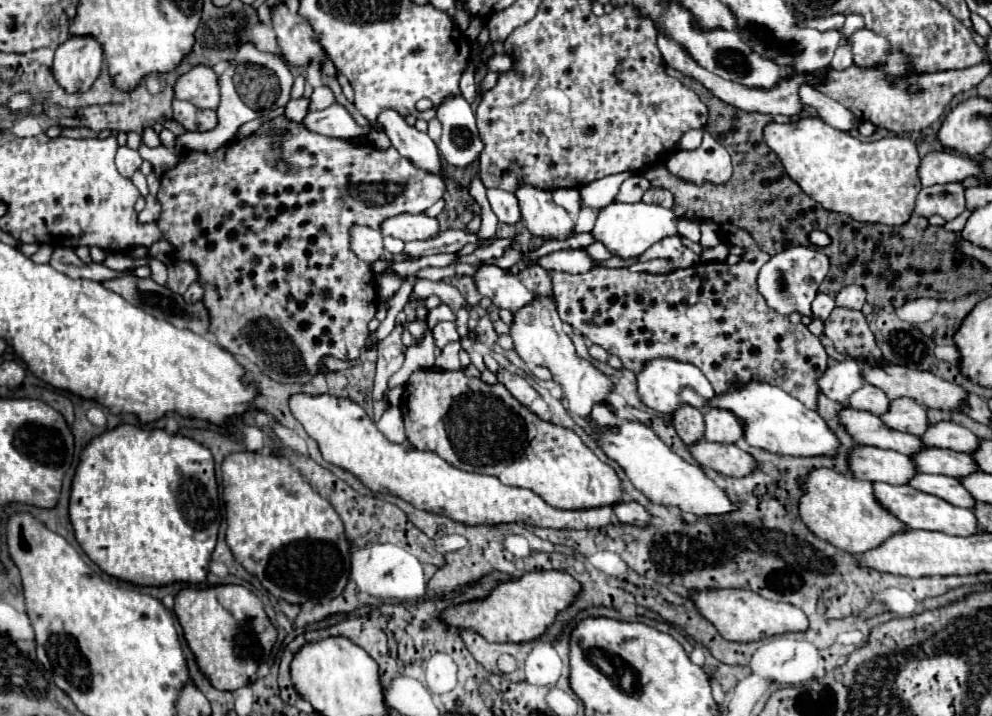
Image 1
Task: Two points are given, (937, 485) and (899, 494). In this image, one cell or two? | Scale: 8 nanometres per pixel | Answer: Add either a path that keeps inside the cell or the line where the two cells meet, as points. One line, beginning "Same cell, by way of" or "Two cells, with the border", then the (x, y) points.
Two cells, with the border (909, 484), (911, 487), (923, 491), (923, 493), (936, 495), (955, 507), (974, 510)

